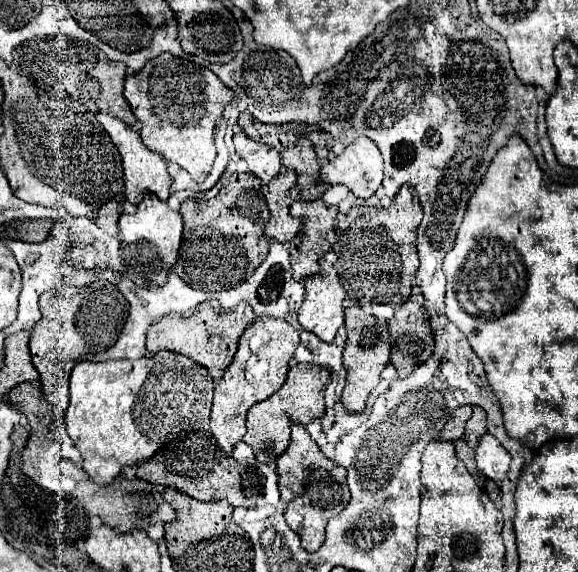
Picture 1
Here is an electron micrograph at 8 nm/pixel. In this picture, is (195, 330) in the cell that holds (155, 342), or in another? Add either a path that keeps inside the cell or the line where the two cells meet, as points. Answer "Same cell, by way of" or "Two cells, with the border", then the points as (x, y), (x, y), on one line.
Same cell, by way of (175, 335)

